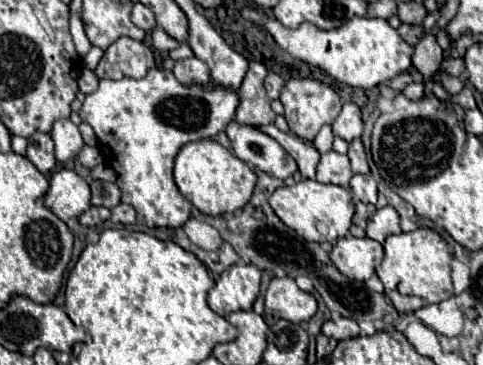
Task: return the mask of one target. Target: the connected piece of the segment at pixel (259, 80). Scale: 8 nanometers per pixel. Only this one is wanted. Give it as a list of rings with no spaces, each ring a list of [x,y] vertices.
[[[250,61],[249,71],[239,87],[241,103],[237,107],[235,121],[241,125],[269,125],[275,121],[275,113],[271,109],[271,101],[265,95],[264,79],[267,69],[263,63]]]

